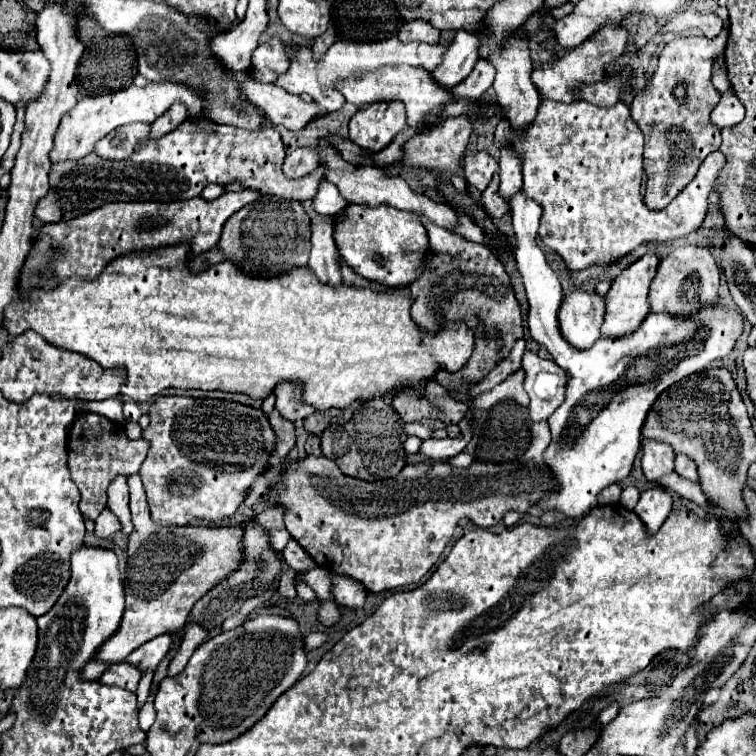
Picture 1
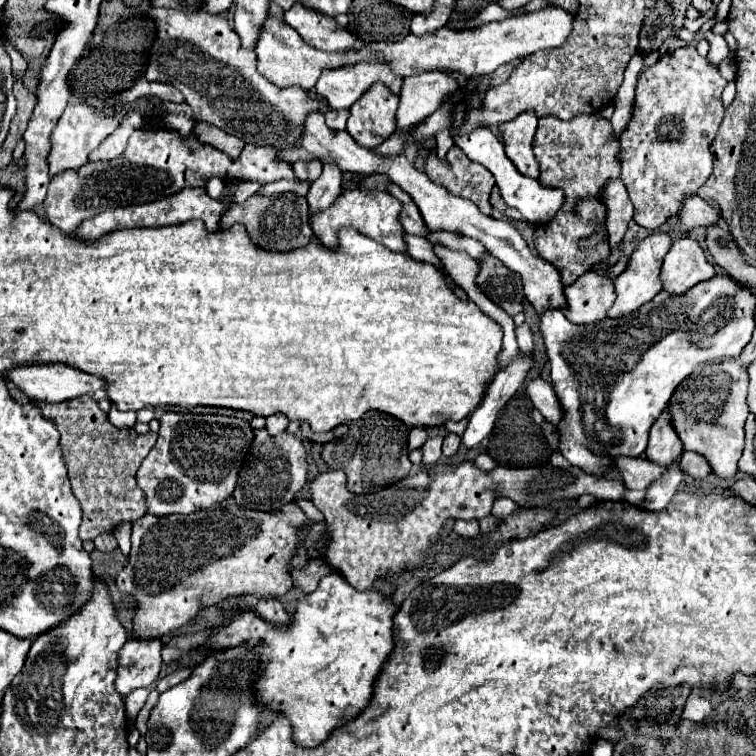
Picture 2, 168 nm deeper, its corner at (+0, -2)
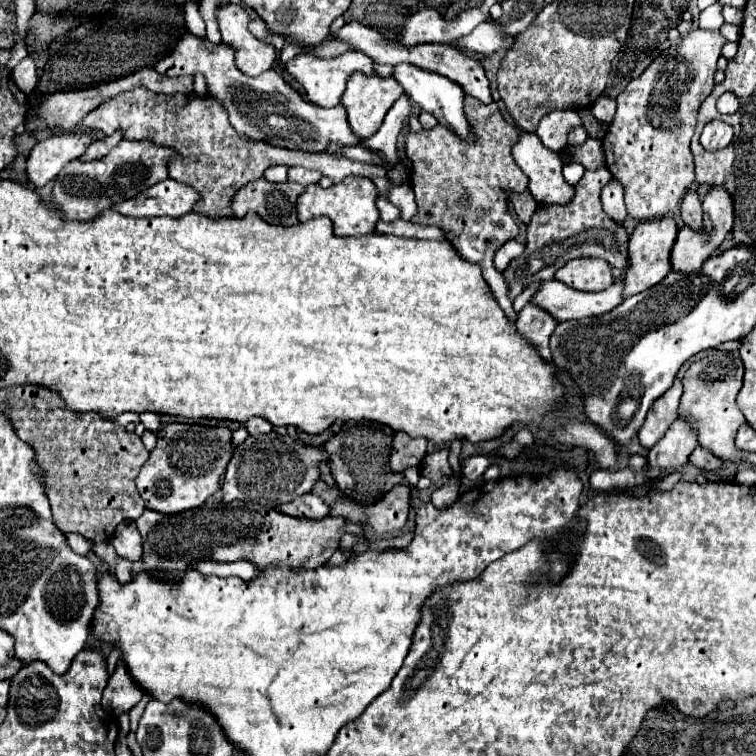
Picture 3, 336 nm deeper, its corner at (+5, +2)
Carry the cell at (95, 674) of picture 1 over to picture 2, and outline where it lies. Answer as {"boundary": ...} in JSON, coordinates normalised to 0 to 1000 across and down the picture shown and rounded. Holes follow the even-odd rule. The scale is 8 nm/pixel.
{"boundary":[[[169,845],[169,851],[156,864],[153,909],[159,919],[167,922],[172,914],[183,909],[204,906],[214,885],[212,861],[214,861],[212,845],[196,845],[196,848]]]}

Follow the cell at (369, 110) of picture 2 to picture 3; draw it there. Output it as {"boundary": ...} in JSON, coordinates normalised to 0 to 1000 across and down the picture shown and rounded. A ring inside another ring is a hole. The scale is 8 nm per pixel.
{"boundary":[[[467,97],[459,107],[459,118],[451,128],[451,139],[459,144],[462,165],[472,181],[485,184],[488,179],[499,176],[499,168],[504,168],[509,149],[515,142],[533,126],[533,115],[515,102],[501,102],[501,99],[480,99],[480,97]]]}

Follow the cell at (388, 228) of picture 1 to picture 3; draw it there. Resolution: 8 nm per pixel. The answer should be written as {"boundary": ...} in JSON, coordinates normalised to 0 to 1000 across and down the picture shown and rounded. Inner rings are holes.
{"boundary":[[[459,234],[451,242],[438,245],[433,250],[425,245],[406,245],[406,250],[393,263],[396,292],[409,292],[414,287],[430,284],[440,292],[440,308],[443,311],[478,313],[478,311],[493,308],[493,295],[499,295],[499,290],[501,290],[496,261],[499,261],[499,250],[483,234]]]}

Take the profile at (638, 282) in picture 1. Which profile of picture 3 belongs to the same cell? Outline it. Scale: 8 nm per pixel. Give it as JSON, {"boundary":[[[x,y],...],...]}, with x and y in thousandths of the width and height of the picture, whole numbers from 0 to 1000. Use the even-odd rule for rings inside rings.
{"boundary":[[[890,287],[858,290],[858,292],[843,295],[840,306],[835,308],[835,319],[832,319],[832,332],[835,332],[832,353],[821,364],[821,369],[827,372],[824,393],[843,390],[882,366],[882,361],[888,358],[888,329],[890,329],[893,316],[896,316],[896,295]]]}

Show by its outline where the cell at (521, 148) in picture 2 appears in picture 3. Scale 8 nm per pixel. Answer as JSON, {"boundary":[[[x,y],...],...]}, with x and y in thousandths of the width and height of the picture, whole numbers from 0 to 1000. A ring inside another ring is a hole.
{"boundary":[[[689,176],[687,189],[681,189],[681,194],[679,194],[679,208],[681,208],[684,218],[689,221],[689,226],[700,234],[700,253],[710,269],[716,269],[716,271],[745,271],[747,274],[758,266],[761,247],[745,237],[742,221],[739,221],[739,205],[734,200],[726,200],[710,184],[708,176]]]}

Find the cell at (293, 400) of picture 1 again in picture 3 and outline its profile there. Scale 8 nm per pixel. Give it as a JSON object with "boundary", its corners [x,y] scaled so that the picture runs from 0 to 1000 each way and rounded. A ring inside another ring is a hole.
{"boundary":[[[340,552],[329,554],[329,557],[324,560],[324,565],[327,565],[329,575],[343,575],[343,573],[356,573],[356,570],[361,567],[361,562],[358,562],[358,560],[351,560],[351,554],[340,554]]]}

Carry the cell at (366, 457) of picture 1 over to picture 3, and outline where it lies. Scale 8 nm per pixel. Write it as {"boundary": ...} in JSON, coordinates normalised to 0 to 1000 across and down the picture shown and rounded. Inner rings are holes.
{"boundary":[[[480,557],[470,562],[456,562],[446,575],[440,575],[430,586],[430,594],[435,599],[438,628],[454,655],[462,655],[462,660],[475,668],[493,668],[509,655],[509,649],[520,647],[522,642],[538,642],[533,626],[525,628],[515,623],[515,597],[520,575],[520,567],[512,562]]]}

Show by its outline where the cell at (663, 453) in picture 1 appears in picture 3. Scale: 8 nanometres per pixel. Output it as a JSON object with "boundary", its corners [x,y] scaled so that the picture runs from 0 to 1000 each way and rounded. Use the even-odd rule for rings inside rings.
{"boundary":[[[893,501],[890,512],[885,517],[880,517],[880,522],[874,522],[874,528],[869,528],[869,533],[861,536],[861,541],[856,544],[853,560],[845,567],[845,583],[851,591],[861,594],[864,586],[869,586],[874,581],[874,575],[880,575],[880,570],[896,554],[896,549],[898,549],[896,538],[898,538],[901,520],[903,520],[903,509],[898,501]]]}

